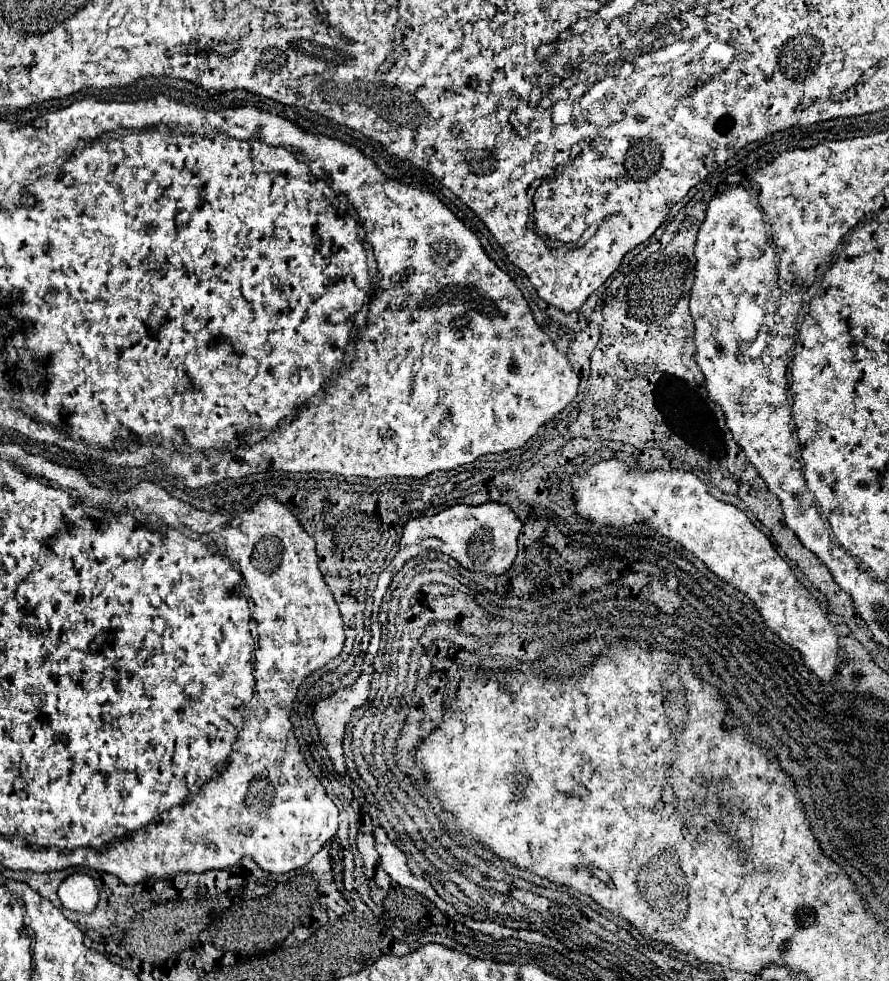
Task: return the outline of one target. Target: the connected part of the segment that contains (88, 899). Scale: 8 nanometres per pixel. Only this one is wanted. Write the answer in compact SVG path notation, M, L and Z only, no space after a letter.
M74 873L60 883L58 897L66 909L78 913L92 913L98 903L98 889L92 877L84 873Z

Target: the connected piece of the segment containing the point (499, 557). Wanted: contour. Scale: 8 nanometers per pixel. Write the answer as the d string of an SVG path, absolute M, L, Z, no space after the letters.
M484 503L484 505L476 505L476 507L470 507L470 505L452 505L452 507L448 507L448 509L444 509L444 511L440 511L440 513L436 513L436 515L422 515L422 517L414 517L414 519L410 519L408 523L406 523L406 527L404 527L404 535L402 535L402 541L400 541L400 548L393 560L382 573L380 574L377 587L373 593L373 603L372 607L374 607L374 599L384 599L387 594L388 587L390 586L390 581L392 581L394 575L398 573L400 569L405 565L405 563L412 559L412 557L416 557L418 553L422 553L422 551L440 551L440 553L444 553L444 555L448 555L448 557L454 557L464 569L468 569L468 571L474 571L474 573L484 573L484 575L502 575L504 571L508 571L510 569L510 565L512 565L512 561L514 561L514 557L516 557L516 539L518 539L518 533L520 533L520 529L522 529L522 521L514 515L514 511L508 507L508 505L496 505L496 503Z

